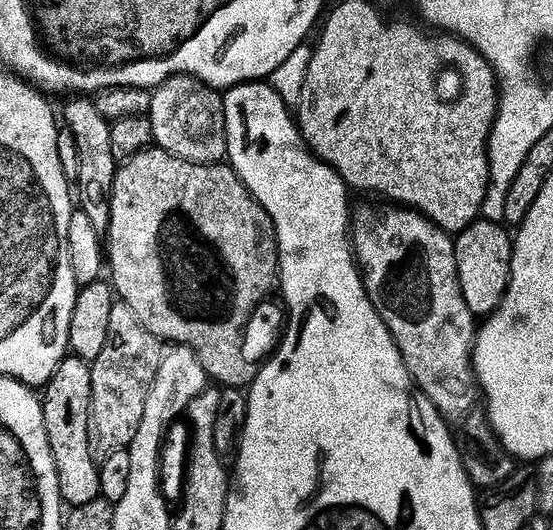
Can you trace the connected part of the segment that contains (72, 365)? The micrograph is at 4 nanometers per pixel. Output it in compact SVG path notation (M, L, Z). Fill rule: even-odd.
M69 355L62 361L49 380L43 395L44 421L47 439L55 455L55 467L59 471L59 487L62 500L72 508L86 506L101 497L101 470L95 458L95 445L91 440L92 413L90 362Z

